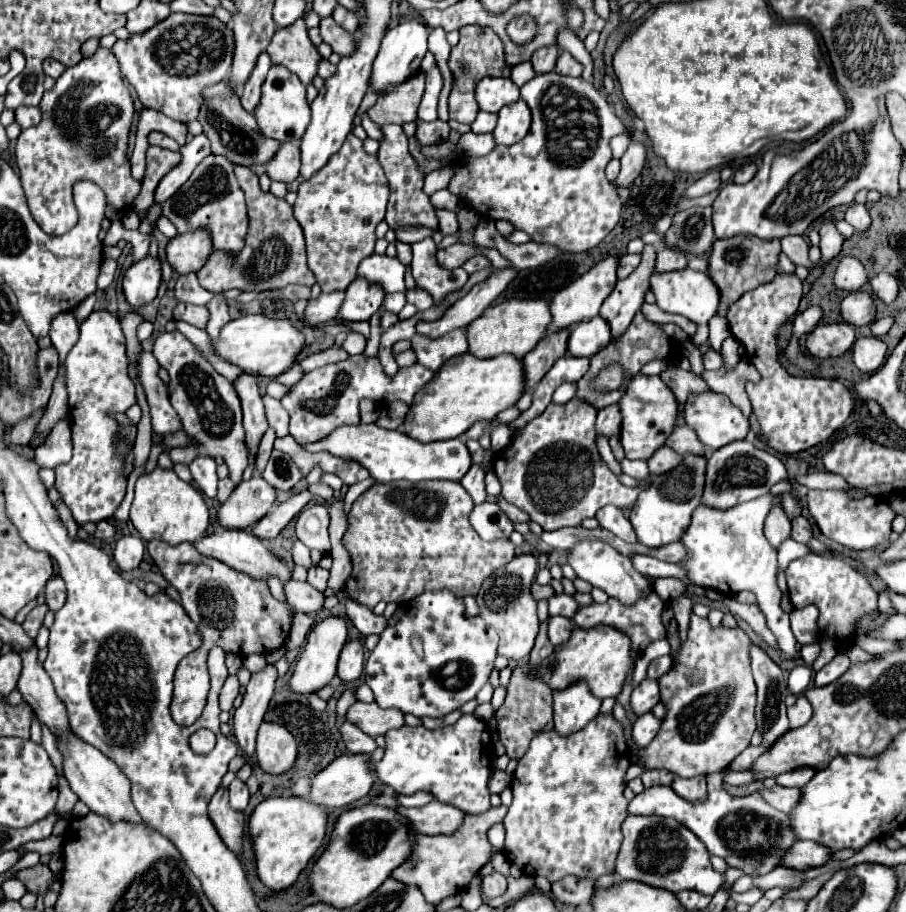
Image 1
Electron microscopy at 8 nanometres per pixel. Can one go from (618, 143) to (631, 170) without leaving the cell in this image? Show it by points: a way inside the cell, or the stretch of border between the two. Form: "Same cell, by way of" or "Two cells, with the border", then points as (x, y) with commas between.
Two cells, with the border (620, 159), (624, 155), (624, 152), (626, 152), (626, 150), (628, 149), (628, 146), (635, 139)

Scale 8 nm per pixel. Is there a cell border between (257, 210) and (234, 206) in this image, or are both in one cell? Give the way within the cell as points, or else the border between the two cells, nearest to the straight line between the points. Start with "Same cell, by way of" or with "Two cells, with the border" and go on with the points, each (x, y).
Two cells, with the border (213, 251), (237, 255), (244, 248), (248, 233), (249, 218), (245, 194), (237, 181), (233, 164)

